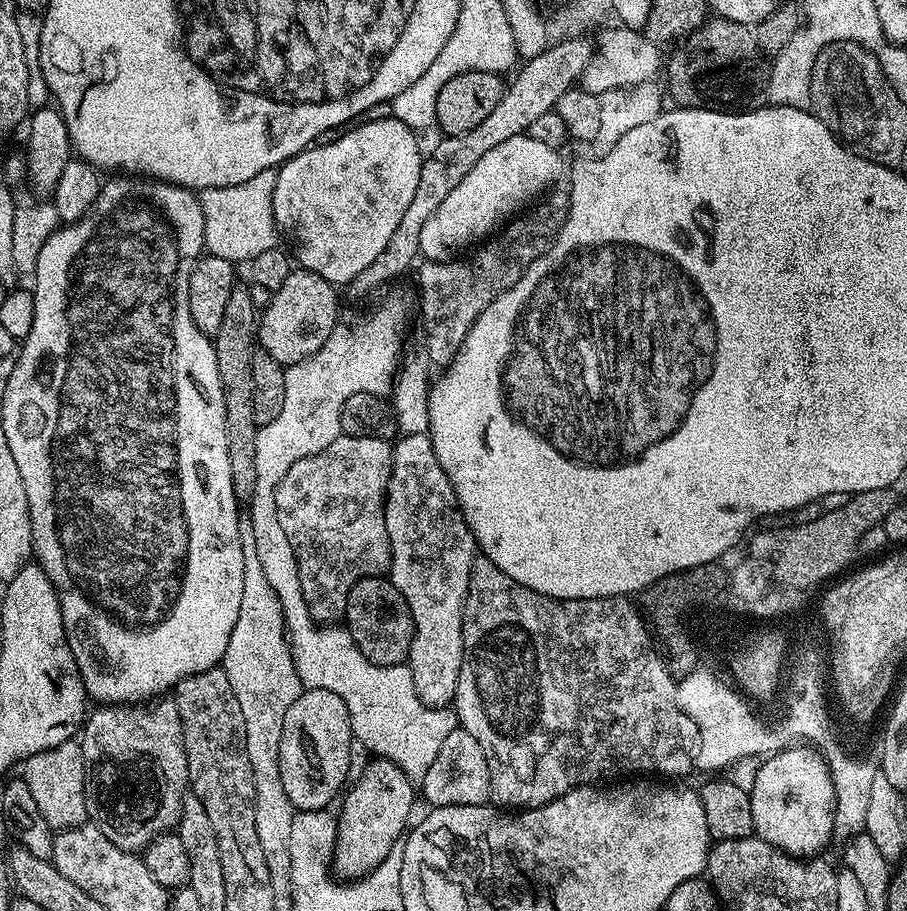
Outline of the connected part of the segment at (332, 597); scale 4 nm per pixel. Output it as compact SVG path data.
M341 438L330 442L328 450L318 450L318 454L306 456L298 462L294 462L294 466L290 466L290 470L286 470L286 478L282 478L282 482L278 482L274 494L276 517L282 530L286 530L286 538L290 538L290 546L294 550L294 558L298 562L298 582L302 582L302 598L306 598L306 606L310 610L310 614L320 624L336 624L343 621L346 614L346 598L350 598L352 587L363 576L379 576L387 573L390 566L392 555L384 521L384 498L388 490L388 479L392 473L393 447L393 441L388 438Z

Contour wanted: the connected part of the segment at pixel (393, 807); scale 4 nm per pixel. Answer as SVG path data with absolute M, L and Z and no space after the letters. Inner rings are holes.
M369 759L366 770L362 770L360 777L342 796L344 805L338 811L336 821L335 863L375 866L389 859L393 855L391 852L397 851L413 819L412 788L413 781L408 780L406 774L402 774L402 770L394 766L394 762Z

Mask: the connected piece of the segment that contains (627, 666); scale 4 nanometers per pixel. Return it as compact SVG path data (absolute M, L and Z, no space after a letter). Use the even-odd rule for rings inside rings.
M478 554L472 559L468 593L464 599L464 612L460 617L464 653L458 674L454 711L459 727L465 728L486 754L492 787L491 799L497 805L508 810L541 808L543 804L558 799L571 788L583 784L608 782L611 776L632 778L635 768L660 768L660 772L688 772L688 768L692 768L692 760L698 758L700 732L692 732L692 724L688 724L688 720L680 716L672 680L668 680L668 672L660 668L660 660L656 660L658 649L654 637L648 625L644 623L639 607L629 597L603 596L585 600L555 600L543 591L522 586L520 581L510 578L510 574L498 570L498 566L490 562L490 558Z

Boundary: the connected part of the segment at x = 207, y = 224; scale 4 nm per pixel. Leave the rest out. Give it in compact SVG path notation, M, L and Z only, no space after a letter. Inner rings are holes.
M267 168L247 182L238 182L238 186L199 189L207 255L233 262L250 262L258 254L266 254L266 250L277 247L278 229L274 218L276 174L276 168Z

